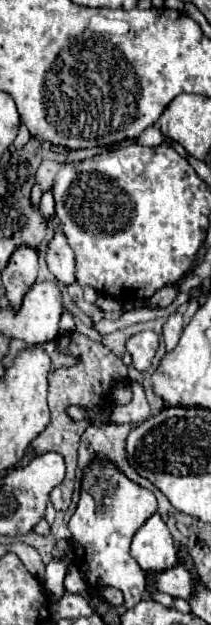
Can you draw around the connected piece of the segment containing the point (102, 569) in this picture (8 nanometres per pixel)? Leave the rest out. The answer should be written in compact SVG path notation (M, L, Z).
M93 458L83 470L79 502L75 514L69 520L69 530L73 534L73 550L77 556L75 564L91 586L119 588L125 594L127 608L141 602L147 584L143 578L143 570L129 552L131 538L155 510L155 494L131 482L113 462Z

